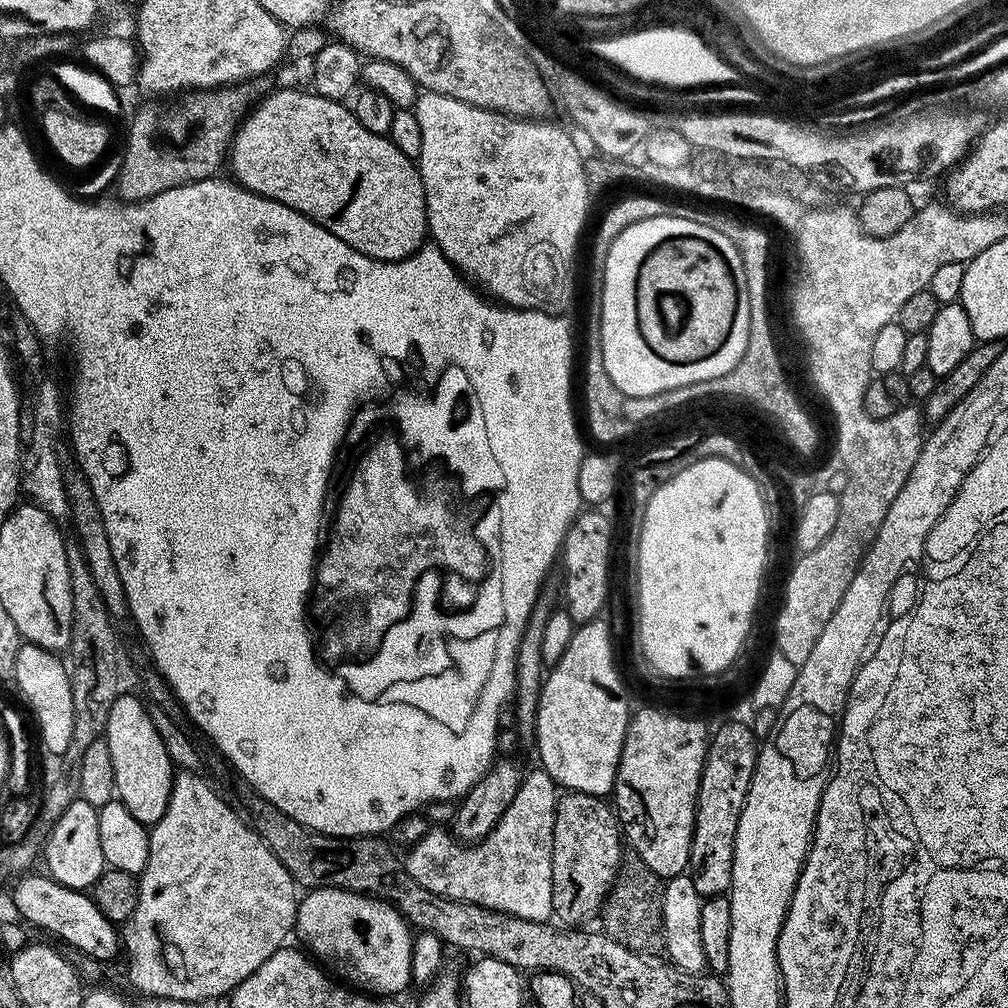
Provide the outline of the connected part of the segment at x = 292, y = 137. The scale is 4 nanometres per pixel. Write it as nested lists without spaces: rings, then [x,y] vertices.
[[[280,88],[266,96],[241,120],[232,140],[230,168],[232,164],[235,183],[301,212],[363,256],[403,260],[421,247],[426,198],[420,169],[413,157],[402,154],[387,136],[366,130],[347,103],[322,97],[312,90],[299,92],[296,88]]]

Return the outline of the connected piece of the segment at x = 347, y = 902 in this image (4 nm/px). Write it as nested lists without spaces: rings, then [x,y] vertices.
[[[314,888],[307,895],[305,900],[303,897],[299,901],[295,931],[298,936],[300,932],[301,938],[306,943],[316,947],[317,954],[315,953],[315,955],[317,957],[329,956],[332,960],[352,964],[348,968],[349,974],[357,976],[366,987],[373,988],[373,990],[368,990],[376,994],[400,994],[396,992],[402,991],[407,984],[413,981],[412,946],[414,936],[410,931],[407,919],[391,903],[380,898],[369,898],[367,895],[343,888]]]

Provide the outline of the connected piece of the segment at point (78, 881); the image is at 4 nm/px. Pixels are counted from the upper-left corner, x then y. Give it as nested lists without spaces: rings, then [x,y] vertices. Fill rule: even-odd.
[[[76,799],[52,828],[48,843],[43,845],[42,860],[48,863],[47,875],[62,886],[77,890],[88,890],[106,870],[102,854],[102,838],[98,838],[100,813],[90,802]]]

